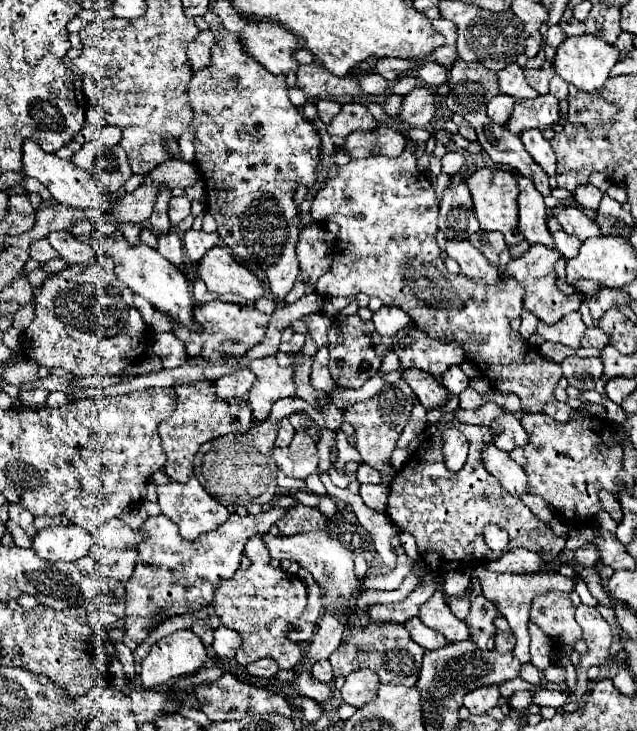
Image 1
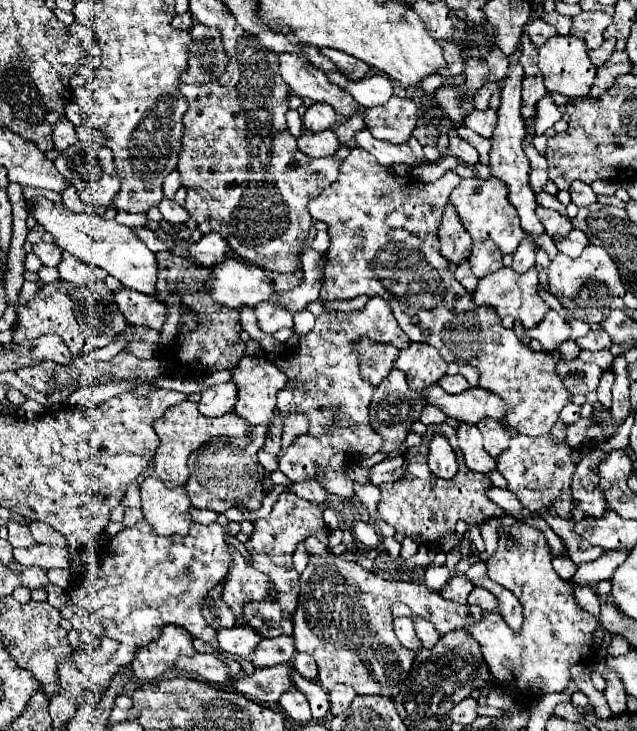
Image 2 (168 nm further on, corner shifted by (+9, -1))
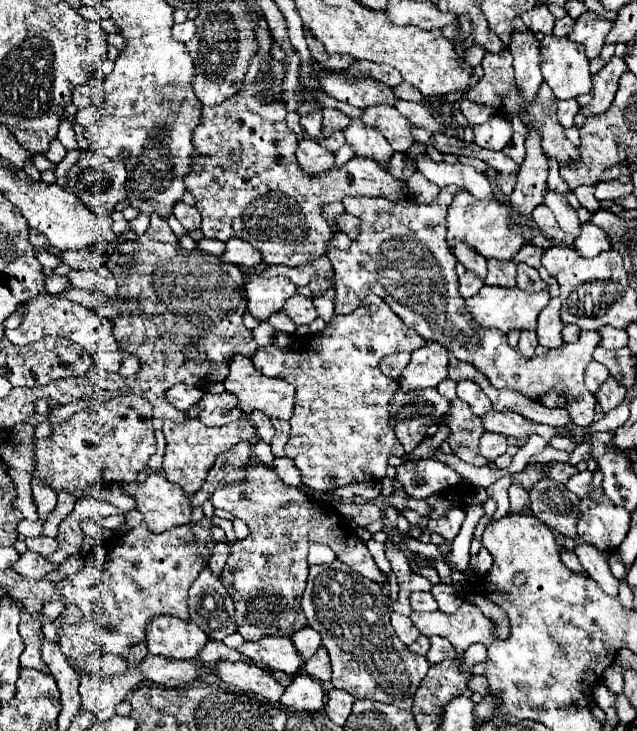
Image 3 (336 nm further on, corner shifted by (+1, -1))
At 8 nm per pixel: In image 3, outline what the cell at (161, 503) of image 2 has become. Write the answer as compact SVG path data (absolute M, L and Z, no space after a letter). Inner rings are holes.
M148 475L146 481L138 483L138 481L130 481L128 485L124 485L124 491L128 495L132 495L136 499L136 509L144 515L144 521L148 525L148 529L152 533L164 533L172 527L178 525L186 525L190 521L190 513L192 513L192 505L188 495L174 483L170 483L166 477L162 475Z

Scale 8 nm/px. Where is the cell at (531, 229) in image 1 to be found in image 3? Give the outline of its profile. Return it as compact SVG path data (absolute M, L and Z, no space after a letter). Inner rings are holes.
M512 31L508 49L514 57L516 83L528 103L534 99L538 85L544 81L540 75L540 41L532 31Z

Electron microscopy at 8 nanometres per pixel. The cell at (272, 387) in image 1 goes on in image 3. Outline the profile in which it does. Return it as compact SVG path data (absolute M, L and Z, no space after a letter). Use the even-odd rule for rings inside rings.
M232 355L228 367L230 367L230 373L224 379L224 387L228 393L238 397L238 407L244 413L252 413L258 409L274 419L290 419L292 417L292 409L294 409L294 385L292 383L288 383L286 379L270 379L270 377L260 375L254 369L252 361L242 355Z

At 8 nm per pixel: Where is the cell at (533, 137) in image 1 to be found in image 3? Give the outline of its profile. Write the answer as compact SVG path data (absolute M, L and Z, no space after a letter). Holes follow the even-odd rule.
M548 191L546 197L544 197L544 205L548 209L552 209L558 225L562 227L562 231L578 237L578 231L580 231L580 221L578 221L578 215L576 211L570 207L570 203L566 201L564 195L560 193L554 193L554 191Z

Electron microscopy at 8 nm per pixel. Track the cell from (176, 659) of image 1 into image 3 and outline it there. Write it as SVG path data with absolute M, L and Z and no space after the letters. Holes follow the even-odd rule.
M156 615L146 627L146 645L152 655L190 661L208 643L208 635L190 621L170 615Z

